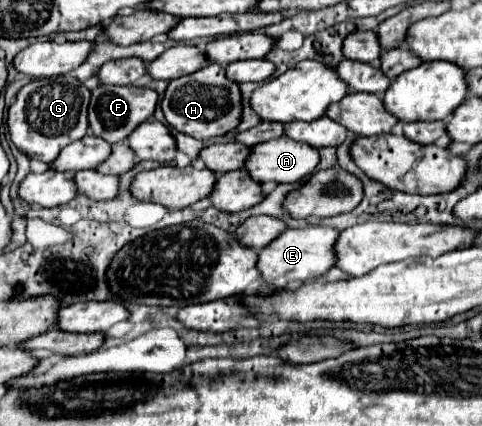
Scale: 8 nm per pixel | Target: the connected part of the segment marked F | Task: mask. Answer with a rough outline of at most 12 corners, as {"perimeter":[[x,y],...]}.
{"perimeter":[[100,85],[92,91],[90,133],[126,139],[154,115],[158,93]]}

